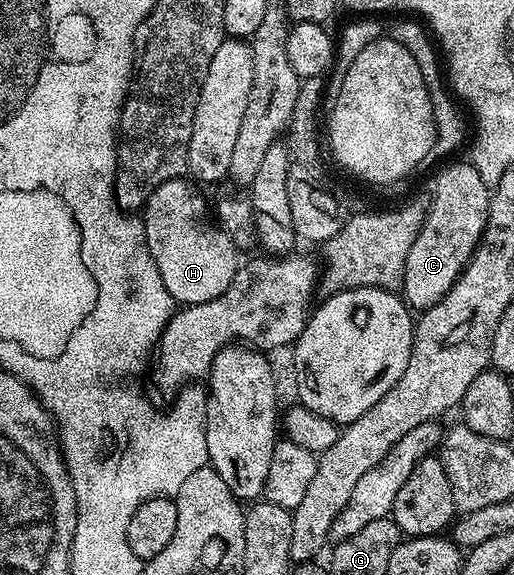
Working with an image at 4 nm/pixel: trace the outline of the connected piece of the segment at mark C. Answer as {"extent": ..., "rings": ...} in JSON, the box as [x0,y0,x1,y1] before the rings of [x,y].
{"extent":[401,163,491,310],"rings":[[[444,163],[444,168],[435,176],[435,189],[429,195],[427,217],[417,234],[417,242],[413,242],[409,249],[409,258],[405,258],[401,295],[415,310],[437,306],[437,302],[449,294],[453,282],[457,282],[471,260],[487,225],[491,201],[489,185],[481,178],[474,163],[449,163]]]}

